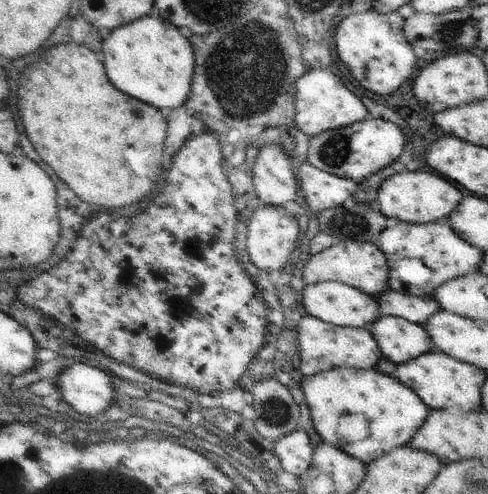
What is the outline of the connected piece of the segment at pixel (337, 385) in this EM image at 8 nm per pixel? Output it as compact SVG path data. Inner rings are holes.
M335 367L314 375L304 376L301 382L305 400L318 435L322 441L334 444L339 450L359 459L367 466L374 460L396 448L408 445L414 434L428 419L430 408L412 391L395 377L385 376L375 369L352 369Z

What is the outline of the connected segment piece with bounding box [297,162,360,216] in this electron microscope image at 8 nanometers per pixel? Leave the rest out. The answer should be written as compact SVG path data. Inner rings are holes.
M301 164L297 180L310 211L316 216L327 209L341 206L343 202L360 191L360 185L349 179L327 174L312 164Z

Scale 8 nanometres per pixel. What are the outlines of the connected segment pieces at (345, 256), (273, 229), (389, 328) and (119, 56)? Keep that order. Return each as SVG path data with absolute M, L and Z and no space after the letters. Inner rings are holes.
M355 239L338 241L327 250L312 255L308 264L303 267L303 282L306 285L337 281L359 289L374 298L389 290L388 260L376 242L356 241Z
M259 205L249 218L249 224L247 225L245 234L248 234L248 240L245 240L245 245L248 246L246 250L248 250L247 253L250 254L250 260L254 262L254 266L258 268L258 270L266 270L266 272L269 272L274 277L281 274L282 268L286 268L288 259L298 252L298 250L296 250L296 240L298 240L298 236L300 236L298 218L292 216L285 209L285 206Z
M391 315L379 318L366 327L373 335L383 358L402 365L435 350L432 338L422 325Z
M147 15L120 26L103 40L101 51L106 74L118 90L156 108L170 108L170 111L188 100L192 90L194 52L192 44L170 22Z

